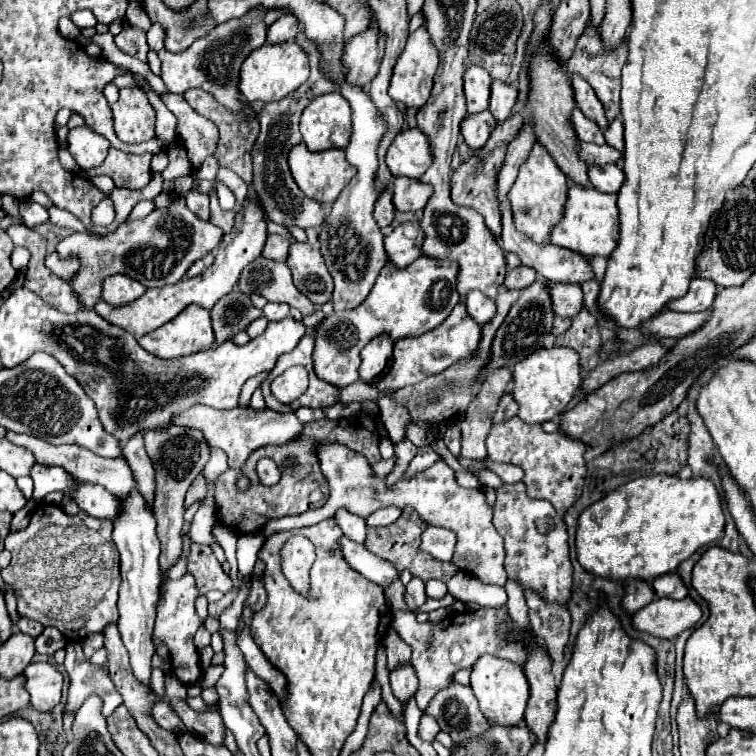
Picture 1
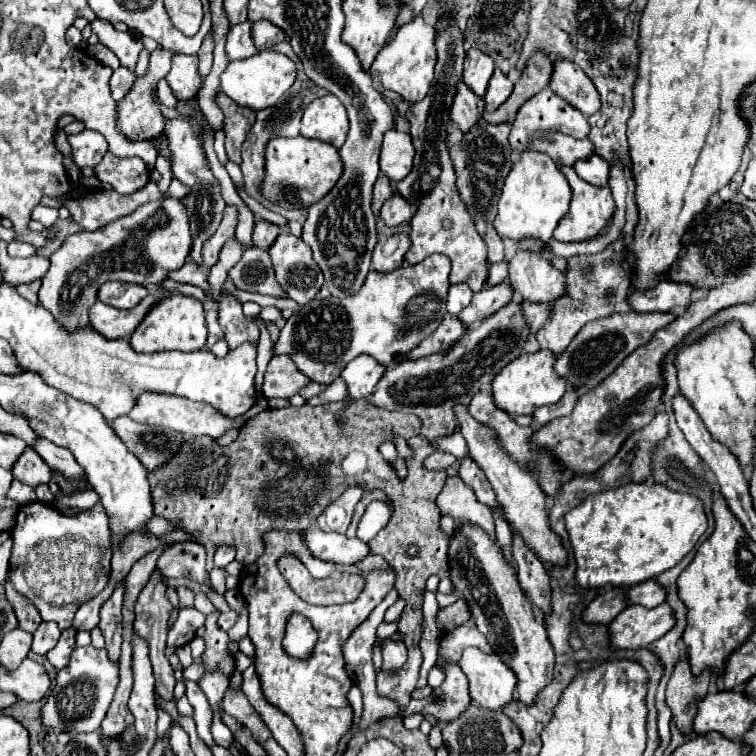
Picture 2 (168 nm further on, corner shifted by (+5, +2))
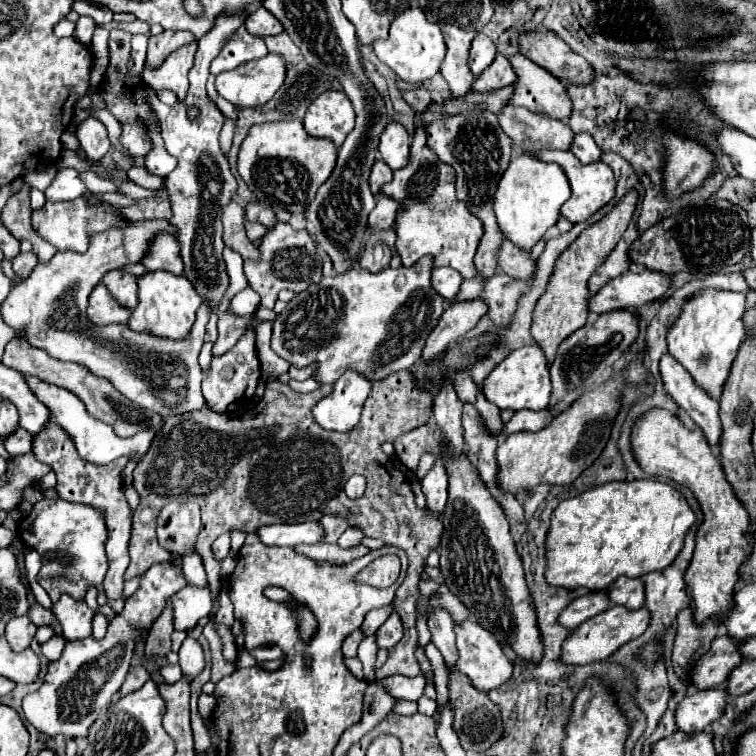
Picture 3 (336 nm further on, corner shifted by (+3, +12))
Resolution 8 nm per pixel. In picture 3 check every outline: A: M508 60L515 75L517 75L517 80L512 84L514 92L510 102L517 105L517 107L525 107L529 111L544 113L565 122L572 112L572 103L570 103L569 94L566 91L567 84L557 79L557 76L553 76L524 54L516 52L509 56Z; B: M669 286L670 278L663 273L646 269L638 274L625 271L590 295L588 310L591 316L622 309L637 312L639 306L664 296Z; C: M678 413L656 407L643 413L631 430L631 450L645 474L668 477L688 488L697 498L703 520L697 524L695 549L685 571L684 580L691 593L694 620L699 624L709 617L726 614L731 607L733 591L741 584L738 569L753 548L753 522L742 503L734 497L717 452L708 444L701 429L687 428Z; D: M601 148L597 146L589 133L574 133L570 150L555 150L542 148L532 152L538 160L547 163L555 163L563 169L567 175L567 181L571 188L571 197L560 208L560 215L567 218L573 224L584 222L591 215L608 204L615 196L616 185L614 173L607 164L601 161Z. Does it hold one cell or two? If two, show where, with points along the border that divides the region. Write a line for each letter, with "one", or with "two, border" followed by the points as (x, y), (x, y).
A: one
B: one
C: one
D: two, border (569, 151), (582, 163), (589, 163), (599, 159)

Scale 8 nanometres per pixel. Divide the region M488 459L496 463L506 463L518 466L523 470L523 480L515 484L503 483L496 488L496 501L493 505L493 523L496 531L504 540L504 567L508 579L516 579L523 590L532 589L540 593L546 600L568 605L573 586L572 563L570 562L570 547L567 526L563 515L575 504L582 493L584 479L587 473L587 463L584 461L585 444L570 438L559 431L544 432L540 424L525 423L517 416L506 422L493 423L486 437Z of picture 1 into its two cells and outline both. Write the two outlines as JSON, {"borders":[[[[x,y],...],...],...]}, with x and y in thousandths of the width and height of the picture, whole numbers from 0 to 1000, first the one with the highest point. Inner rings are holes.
{"borders":[[[[679,550],[669,558],[652,560],[643,578],[643,594],[646,607],[656,612],[669,612],[685,616],[692,622],[692,640],[697,647],[698,656],[704,660],[725,661],[735,677],[747,681],[751,672],[761,667],[770,652],[772,634],[776,626],[776,612],[772,610],[774,587],[754,579],[739,570],[733,573],[720,571],[714,561],[694,560],[684,550]]],[[[692,635],[681,640],[665,639],[656,646],[652,692],[667,714],[667,750],[672,766],[683,766],[692,780],[704,779],[722,794],[751,800],[758,775],[757,745],[750,696],[745,681],[735,677],[725,661],[698,656]]]]}

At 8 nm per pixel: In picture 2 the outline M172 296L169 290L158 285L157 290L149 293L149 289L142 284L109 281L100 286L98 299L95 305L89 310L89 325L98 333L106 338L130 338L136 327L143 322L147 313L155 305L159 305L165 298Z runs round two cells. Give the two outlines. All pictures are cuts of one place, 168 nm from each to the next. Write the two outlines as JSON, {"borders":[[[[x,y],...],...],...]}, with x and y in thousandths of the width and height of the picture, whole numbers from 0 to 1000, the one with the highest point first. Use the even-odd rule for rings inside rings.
{"borders":[[[[144,372],[132,378],[130,397],[157,409],[169,409],[181,405],[197,388],[197,382],[188,376]]],[[[209,377],[205,386],[194,388],[194,392],[176,407],[157,409],[128,396],[126,403],[118,410],[118,430],[140,447],[169,448],[179,439],[180,433],[189,426],[200,407],[225,392],[228,389],[224,384]]]]}

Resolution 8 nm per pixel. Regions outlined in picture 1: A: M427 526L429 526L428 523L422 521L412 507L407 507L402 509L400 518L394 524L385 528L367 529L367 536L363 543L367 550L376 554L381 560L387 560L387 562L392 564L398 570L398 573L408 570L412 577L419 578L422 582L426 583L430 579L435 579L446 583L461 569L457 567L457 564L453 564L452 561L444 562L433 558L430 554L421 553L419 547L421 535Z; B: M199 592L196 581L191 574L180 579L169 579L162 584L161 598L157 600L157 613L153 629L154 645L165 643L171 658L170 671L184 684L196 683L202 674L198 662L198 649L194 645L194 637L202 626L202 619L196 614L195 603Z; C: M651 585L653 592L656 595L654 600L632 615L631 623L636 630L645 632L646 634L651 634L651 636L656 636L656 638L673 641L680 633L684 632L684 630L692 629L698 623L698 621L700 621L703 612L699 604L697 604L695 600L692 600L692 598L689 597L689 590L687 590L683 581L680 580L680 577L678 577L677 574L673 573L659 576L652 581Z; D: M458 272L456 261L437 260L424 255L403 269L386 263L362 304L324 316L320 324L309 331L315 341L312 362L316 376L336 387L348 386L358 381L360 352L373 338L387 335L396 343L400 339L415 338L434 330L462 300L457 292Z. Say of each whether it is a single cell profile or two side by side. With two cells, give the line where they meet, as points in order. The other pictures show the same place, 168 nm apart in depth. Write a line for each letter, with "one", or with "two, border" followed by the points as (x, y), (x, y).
A: one
B: one
C: two, border (656, 596), (672, 599), (688, 597)
D: one

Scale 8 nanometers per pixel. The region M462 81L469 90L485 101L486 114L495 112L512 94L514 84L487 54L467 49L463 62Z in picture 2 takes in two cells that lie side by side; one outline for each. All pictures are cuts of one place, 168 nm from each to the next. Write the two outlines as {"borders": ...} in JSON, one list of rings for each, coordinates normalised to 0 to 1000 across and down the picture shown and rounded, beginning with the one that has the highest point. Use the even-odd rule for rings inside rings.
{"borders":[[[[618,65],[612,82],[611,107],[635,131],[640,130],[656,87],[644,71],[634,65]]],[[[655,89],[642,127],[638,130],[642,134],[643,151],[655,148],[661,143],[677,124],[679,116],[679,108],[671,103],[671,99],[661,90]]]]}

